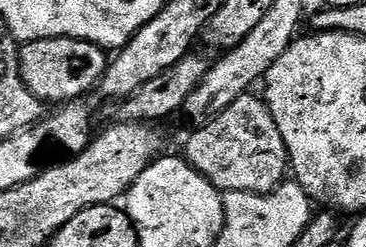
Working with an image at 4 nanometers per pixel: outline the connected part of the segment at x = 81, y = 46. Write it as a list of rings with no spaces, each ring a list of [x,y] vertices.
[[[42,38],[22,43],[19,51],[23,83],[44,104],[66,104],[82,99],[86,90],[94,91],[107,71],[108,61],[108,51],[102,46],[80,38]]]

